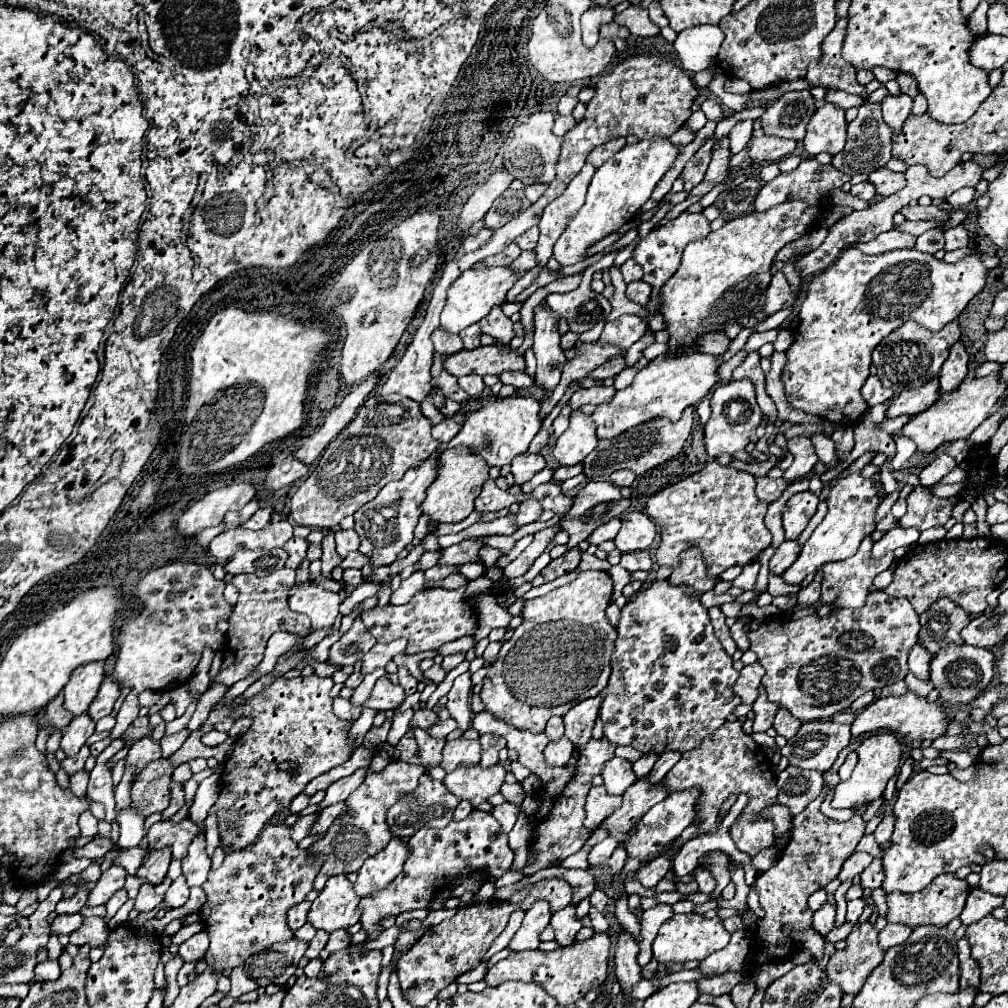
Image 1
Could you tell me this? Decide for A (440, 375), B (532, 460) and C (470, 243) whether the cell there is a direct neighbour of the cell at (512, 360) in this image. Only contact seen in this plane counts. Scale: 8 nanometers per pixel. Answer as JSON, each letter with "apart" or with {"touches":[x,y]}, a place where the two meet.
{"A":{"touches":[446,370]},"B":"apart","C":"apart"}

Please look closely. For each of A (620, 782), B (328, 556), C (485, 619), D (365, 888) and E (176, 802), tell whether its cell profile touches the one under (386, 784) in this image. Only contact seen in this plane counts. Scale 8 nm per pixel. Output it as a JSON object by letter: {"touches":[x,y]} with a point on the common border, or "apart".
{"A":"apart","B":"apart","C":"apart","D":{"touches":[374,854]},"E":"apart"}

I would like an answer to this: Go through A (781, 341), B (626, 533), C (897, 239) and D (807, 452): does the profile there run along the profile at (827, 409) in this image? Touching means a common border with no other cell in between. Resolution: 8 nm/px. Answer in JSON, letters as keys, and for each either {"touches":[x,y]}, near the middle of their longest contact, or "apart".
{"A":{"touches":[792,341]},"B":"apart","C":{"touches":[879,253]},"D":"apart"}

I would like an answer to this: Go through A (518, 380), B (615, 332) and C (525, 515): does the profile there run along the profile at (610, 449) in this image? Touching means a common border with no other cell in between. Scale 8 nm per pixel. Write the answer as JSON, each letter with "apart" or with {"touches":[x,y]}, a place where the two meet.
{"A":"apart","B":"apart","C":"apart"}

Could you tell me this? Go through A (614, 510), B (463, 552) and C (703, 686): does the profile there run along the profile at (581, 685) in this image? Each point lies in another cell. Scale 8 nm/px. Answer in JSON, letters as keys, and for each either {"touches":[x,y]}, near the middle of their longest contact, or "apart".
{"A":"apart","B":"apart","C":{"touches":[610,660]}}

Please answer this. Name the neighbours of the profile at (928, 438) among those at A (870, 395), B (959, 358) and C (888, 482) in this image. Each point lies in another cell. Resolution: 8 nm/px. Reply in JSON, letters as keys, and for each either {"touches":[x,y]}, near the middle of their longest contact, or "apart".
{"A":"apart","B":{"touches":[955,387]},"C":"apart"}

